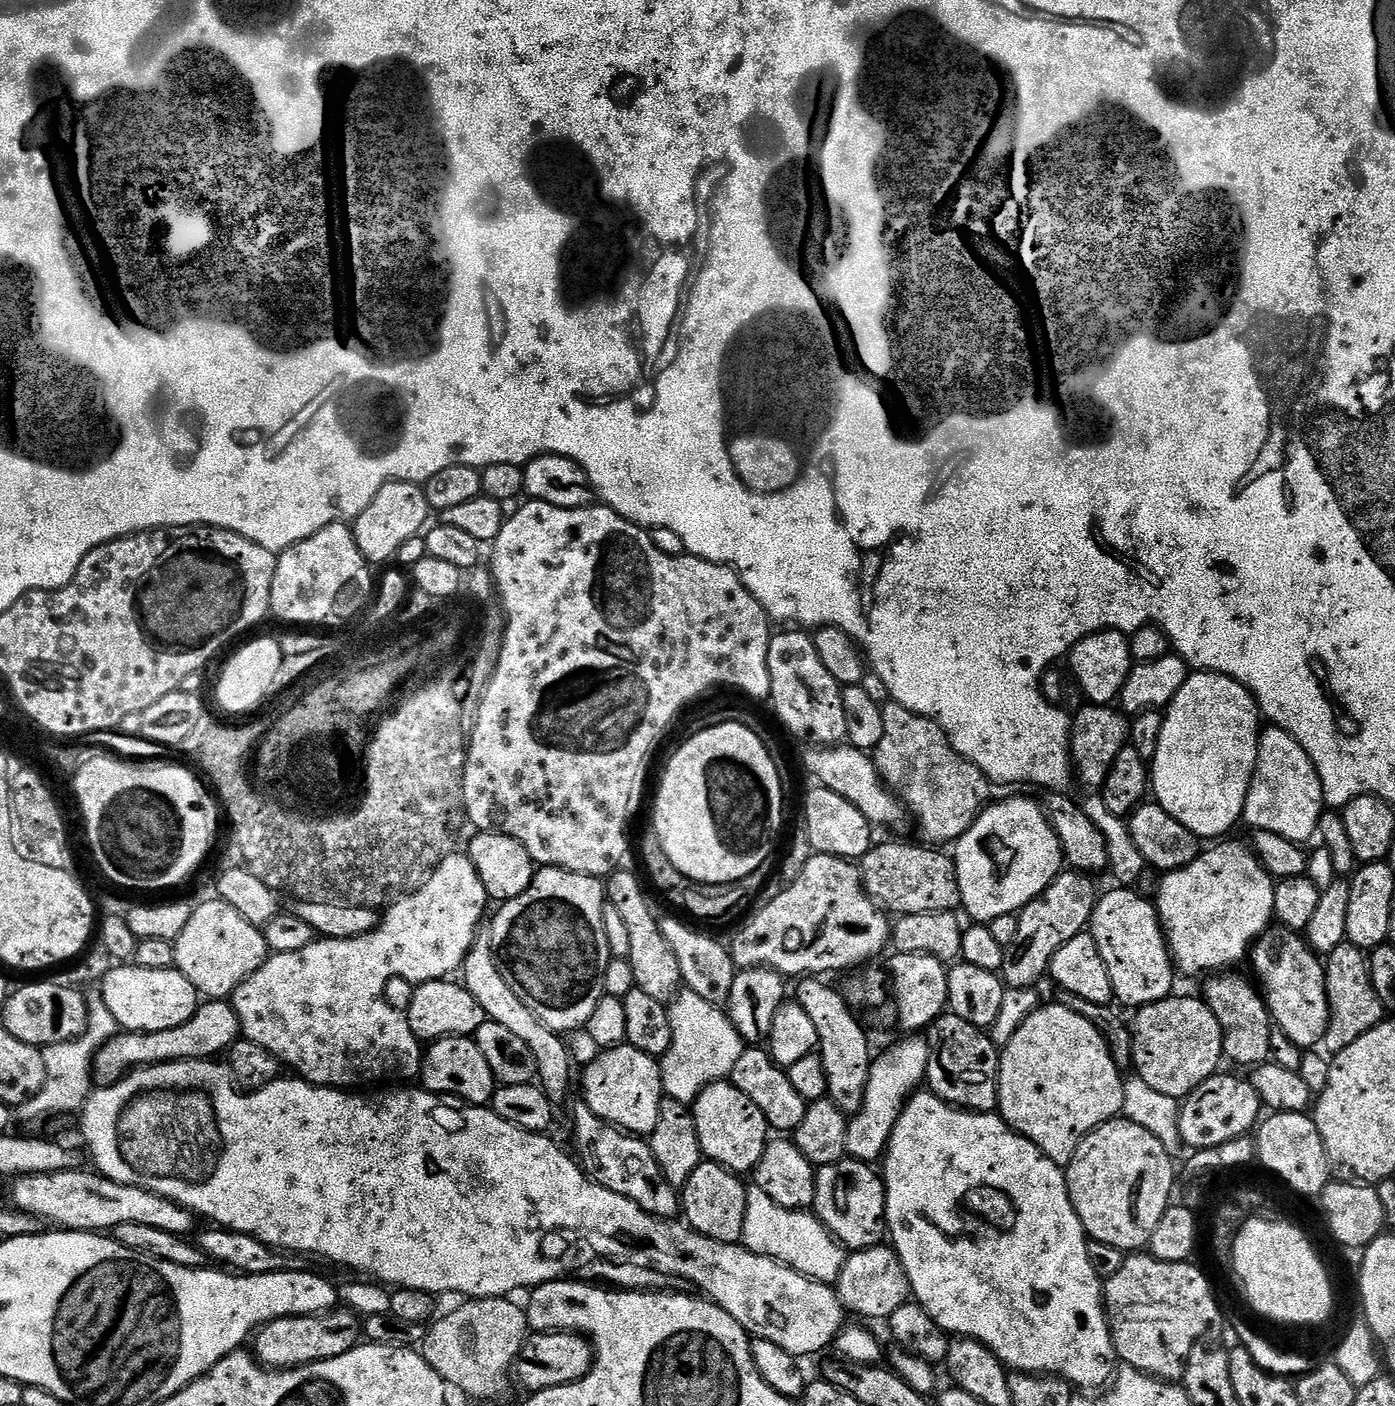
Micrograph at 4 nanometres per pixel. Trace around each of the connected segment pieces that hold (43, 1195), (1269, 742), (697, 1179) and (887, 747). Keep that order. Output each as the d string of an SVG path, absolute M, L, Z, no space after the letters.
M84 1171L55 1172L13 1179L11 1207L29 1212L42 1222L48 1223L49 1220L52 1223L49 1225L60 1230L99 1233L101 1230L122 1226L122 1222L138 1222L141 1226L150 1226L154 1230L166 1230L166 1234L182 1237L189 1235L194 1216L182 1206L153 1192L107 1180L95 1171Z
M1268 726L1260 733L1258 742L1258 762L1246 794L1246 806L1242 817L1249 829L1266 830L1270 834L1279 834L1290 842L1304 846L1311 836L1317 835L1320 817L1324 815L1326 805L1322 782L1310 754L1294 742L1286 730Z
M701 1162L682 1189L682 1216L688 1227L718 1242L740 1244L744 1238L744 1223L750 1199L750 1193L744 1189L740 1180L743 1179L737 1173L720 1164Z
M895 702L885 703L883 709L881 741L874 750L877 774L910 813L914 824L916 820L929 845L951 845L970 830L989 803L990 781L974 762L952 749L946 734L933 720L914 714Z

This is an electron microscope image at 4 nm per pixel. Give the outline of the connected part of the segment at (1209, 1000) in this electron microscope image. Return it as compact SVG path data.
M1212 974L1207 977L1204 984L1202 999L1209 1010L1218 1020L1218 1026L1224 1032L1224 1055L1230 1061L1241 1064L1247 1070L1255 1069L1261 1064L1269 1063L1271 1057L1271 1032L1274 1029L1272 1015L1268 1012L1268 1006L1264 1003L1264 997L1255 987L1251 988L1246 981L1236 974Z

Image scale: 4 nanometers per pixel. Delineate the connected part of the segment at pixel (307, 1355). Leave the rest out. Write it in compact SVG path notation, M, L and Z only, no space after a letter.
M340 1306L330 1312L319 1312L316 1316L287 1316L272 1320L255 1333L255 1340L254 1355L263 1367L269 1370L298 1368L302 1364L312 1363L313 1360L338 1358L338 1354L346 1354L351 1348L356 1347L362 1340L362 1320L356 1313Z

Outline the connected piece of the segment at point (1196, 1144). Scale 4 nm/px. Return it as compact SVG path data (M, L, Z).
M1217 1074L1202 1082L1180 1104L1180 1139L1185 1149L1222 1146L1222 1142L1249 1135L1259 1125L1262 1101L1251 1079L1224 1075Z

